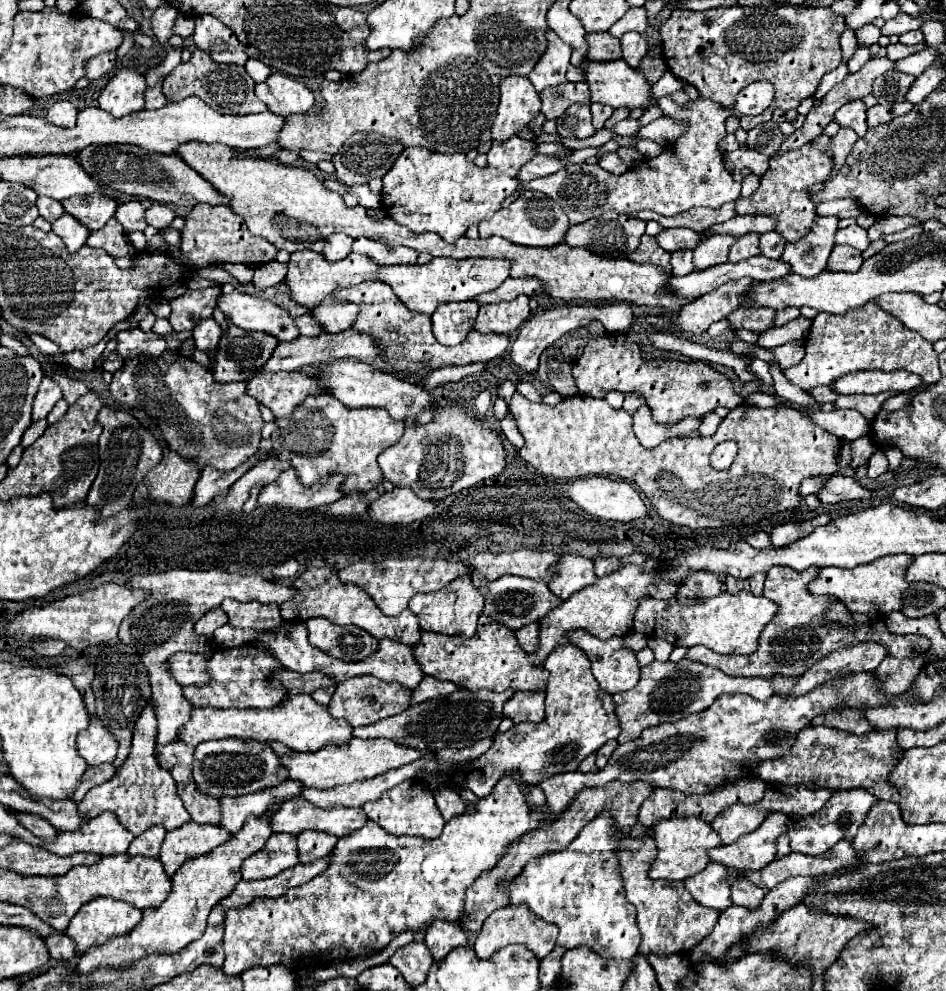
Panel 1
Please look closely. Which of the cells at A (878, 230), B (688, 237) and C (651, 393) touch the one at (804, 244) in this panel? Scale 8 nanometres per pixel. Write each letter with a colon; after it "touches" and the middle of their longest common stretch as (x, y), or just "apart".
A: apart
B: apart
C: apart

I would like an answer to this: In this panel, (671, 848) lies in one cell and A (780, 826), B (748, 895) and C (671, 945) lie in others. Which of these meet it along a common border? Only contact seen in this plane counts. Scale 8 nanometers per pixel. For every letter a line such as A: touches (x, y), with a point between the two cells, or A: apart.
A: touches (710, 850)
B: apart
C: touches (652, 863)

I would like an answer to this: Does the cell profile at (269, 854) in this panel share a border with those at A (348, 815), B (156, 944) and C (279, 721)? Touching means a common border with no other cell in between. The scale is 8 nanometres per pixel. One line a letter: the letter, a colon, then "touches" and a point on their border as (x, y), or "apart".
A: touches (285, 832)
B: touches (251, 855)
C: apart

